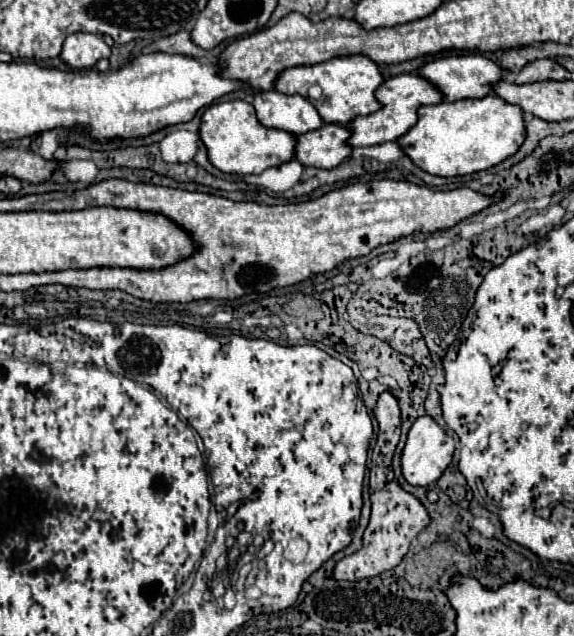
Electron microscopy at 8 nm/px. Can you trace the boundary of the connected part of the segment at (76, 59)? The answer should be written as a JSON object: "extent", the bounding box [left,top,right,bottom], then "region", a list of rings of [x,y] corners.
{"extent":[60,34,110,68],"region":[[[70,34],[60,58],[72,68],[92,68],[100,58],[110,58],[110,46],[98,34]]]}

